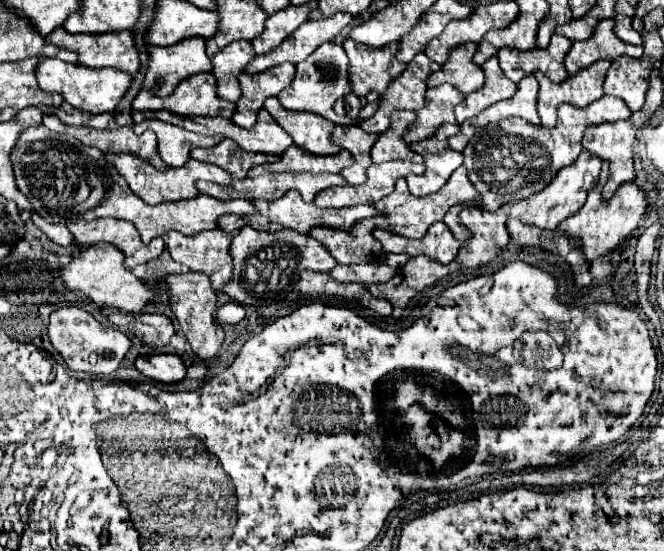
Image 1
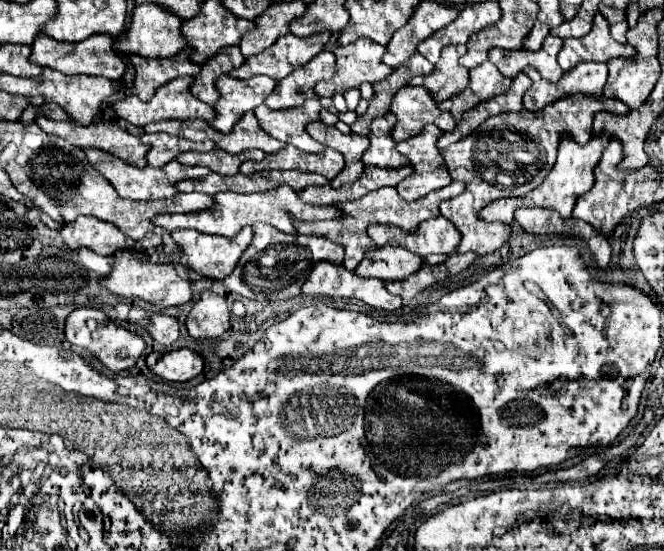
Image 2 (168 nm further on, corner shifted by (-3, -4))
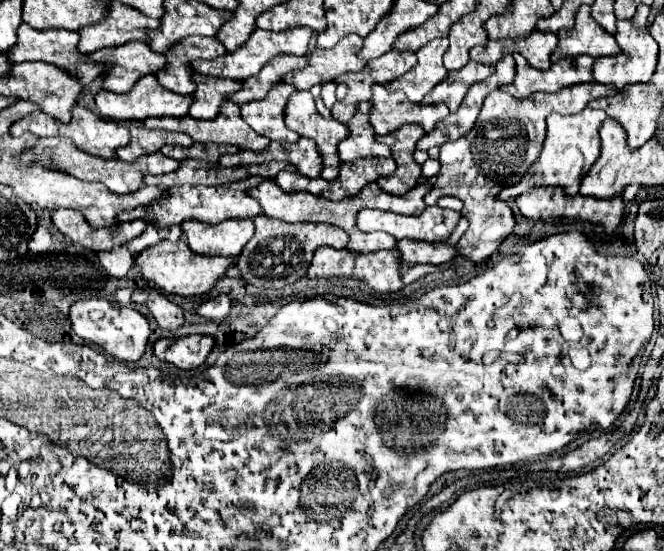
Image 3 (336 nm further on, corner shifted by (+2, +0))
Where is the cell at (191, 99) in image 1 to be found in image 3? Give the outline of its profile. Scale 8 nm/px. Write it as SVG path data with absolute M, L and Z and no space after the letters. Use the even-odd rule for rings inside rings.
M148 74L136 82L136 86L128 94L116 94L110 90L100 90L96 94L96 106L102 116L112 118L112 120L122 120L122 122L136 122L136 120L146 120L150 116L162 118L162 116L172 116L172 118L182 118L188 114L188 108L192 106L192 96L182 96L176 94L168 88L164 88L154 74Z

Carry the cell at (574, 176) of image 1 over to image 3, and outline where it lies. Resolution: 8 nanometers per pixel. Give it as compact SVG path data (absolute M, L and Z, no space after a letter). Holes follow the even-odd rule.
M586 108L574 116L550 114L546 118L548 132L546 132L544 148L542 148L538 160L528 170L528 174L538 174L538 188L560 186L566 196L578 194L580 178L590 170L590 166L600 156L598 128L604 120L606 120L606 114L602 110L592 110L592 108Z

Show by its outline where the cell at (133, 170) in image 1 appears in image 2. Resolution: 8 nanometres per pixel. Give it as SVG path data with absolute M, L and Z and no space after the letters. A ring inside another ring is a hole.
M83 148L85 156L87 156L87 162L99 172L103 174L111 186L117 190L117 194L121 198L131 198L131 200L151 200L151 198L171 198L177 194L175 190L175 182L183 180L183 178L203 178L207 176L211 170L205 170L201 166L183 166L179 164L177 160L173 162L167 162L163 168L153 168L153 166L145 166L145 168L135 168L135 166L129 166L125 162L121 162L119 158L111 158L109 154L97 150L97 148Z

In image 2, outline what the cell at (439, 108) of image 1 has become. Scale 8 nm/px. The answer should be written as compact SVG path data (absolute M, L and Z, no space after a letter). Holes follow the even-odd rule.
M403 86L393 96L391 112L397 116L397 124L393 126L391 138L395 142L403 142L421 132L425 124L435 124L437 128L451 132L455 128L455 118L449 112L437 108L437 102L425 88Z

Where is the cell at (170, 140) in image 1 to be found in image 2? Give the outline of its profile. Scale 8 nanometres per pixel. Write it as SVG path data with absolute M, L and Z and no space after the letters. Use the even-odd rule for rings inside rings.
M143 134L141 142L145 146L149 144L149 154L145 158L147 158L147 164L155 166L155 168L165 166L167 162L175 160L177 154L193 148L191 140L185 140L179 136L169 136L169 134Z

